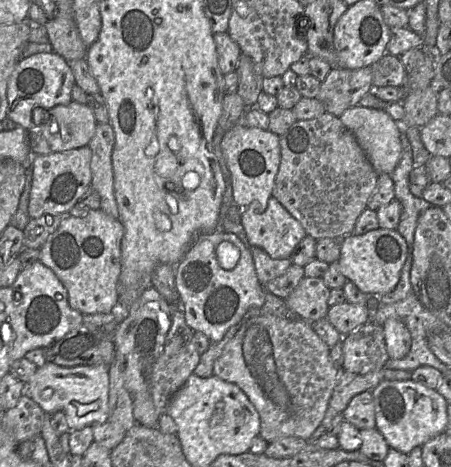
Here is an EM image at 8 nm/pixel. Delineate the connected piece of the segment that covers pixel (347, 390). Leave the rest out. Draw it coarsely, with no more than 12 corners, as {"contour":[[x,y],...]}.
{"contour":[[382,368],[363,375],[340,369],[326,414],[308,439],[316,443],[354,396],[412,372]]}

